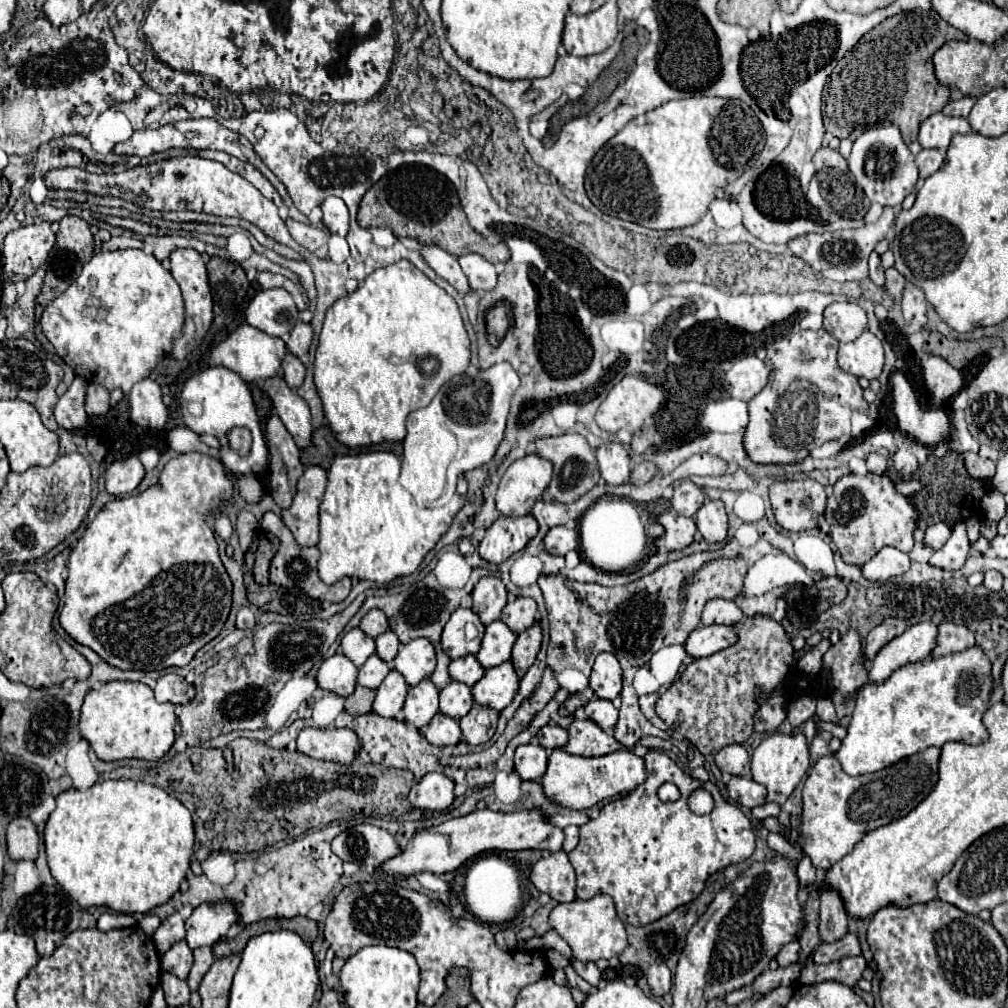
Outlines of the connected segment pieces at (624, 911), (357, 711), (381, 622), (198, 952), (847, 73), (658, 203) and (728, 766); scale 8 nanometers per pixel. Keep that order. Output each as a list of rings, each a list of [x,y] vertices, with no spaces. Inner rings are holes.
[[[649,751],[645,755],[645,767],[647,781],[629,795],[607,803],[597,819],[585,823],[581,827],[579,845],[569,853],[569,861],[577,873],[577,899],[591,899],[599,893],[607,893],[615,899],[619,919],[635,927],[649,925],[665,917],[679,905],[691,903],[695,897],[701,895],[709,875],[749,859],[755,849],[755,833],[751,829],[749,819],[743,815],[739,805],[727,803],[713,783],[699,783],[691,779],[675,765],[675,761],[657,751]],[[665,781],[671,781],[679,787],[681,791],[679,801],[665,803],[657,797],[657,789]],[[699,787],[707,789],[715,799],[715,807],[709,815],[695,815],[687,805],[689,795]]]
[[[357,685],[355,693],[351,693],[345,699],[345,711],[349,715],[365,715],[365,713],[371,711],[373,699],[375,699],[375,691],[373,689],[367,689],[367,687]]]
[[[371,609],[371,611],[361,619],[359,629],[365,631],[369,637],[379,637],[381,633],[385,633],[385,631],[389,629],[387,615],[385,615],[381,609]]]
[[[207,945],[207,947],[203,947],[203,949],[199,949],[199,947],[197,947],[193,953],[195,953],[195,963],[193,963],[191,973],[189,973],[189,979],[187,979],[187,983],[189,983],[191,991],[195,991],[195,989],[199,987],[199,983],[203,981],[205,971],[207,971],[207,969],[209,969],[209,965],[213,963],[213,955],[211,955],[211,947],[209,947],[209,945]]]
[[[933,9],[927,13],[901,13],[891,19],[885,19],[875,29],[859,39],[859,43],[837,63],[831,73],[831,83],[827,85],[827,99],[823,99],[823,123],[825,129],[837,139],[855,141],[863,131],[879,125],[895,125],[901,129],[903,141],[909,145],[917,139],[921,121],[933,113],[929,103],[935,103],[935,113],[949,103],[949,87],[941,85],[933,73],[931,57],[933,53],[951,39],[965,39],[965,35],[947,25]]]
[[[691,97],[659,105],[657,109],[631,119],[623,131],[609,139],[587,167],[585,189],[591,203],[607,215],[633,221],[649,229],[681,229],[695,225],[707,213],[715,191],[741,177],[755,165],[765,145],[761,121],[749,105],[739,99]]]
[[[743,745],[723,747],[723,749],[715,755],[715,765],[719,767],[721,773],[739,775],[739,777],[749,777],[749,753],[745,751]]]

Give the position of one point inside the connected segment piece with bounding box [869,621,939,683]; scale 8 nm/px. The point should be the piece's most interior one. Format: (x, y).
(917, 643)

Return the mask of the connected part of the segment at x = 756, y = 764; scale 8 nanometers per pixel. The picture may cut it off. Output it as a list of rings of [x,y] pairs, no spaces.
[[[783,733],[769,735],[751,755],[753,781],[757,781],[767,789],[765,801],[775,801],[779,805],[783,805],[789,799],[797,783],[807,773],[807,767],[809,767],[809,747],[803,735],[783,735]]]

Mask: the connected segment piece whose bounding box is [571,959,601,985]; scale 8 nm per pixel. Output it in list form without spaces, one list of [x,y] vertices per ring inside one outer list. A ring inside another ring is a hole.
[[[573,959],[571,965],[575,967],[575,971],[577,971],[577,973],[579,973],[579,975],[589,983],[589,985],[597,985],[597,983],[599,983],[601,973],[599,973],[599,969],[595,967],[595,963],[583,963],[583,961]]]

